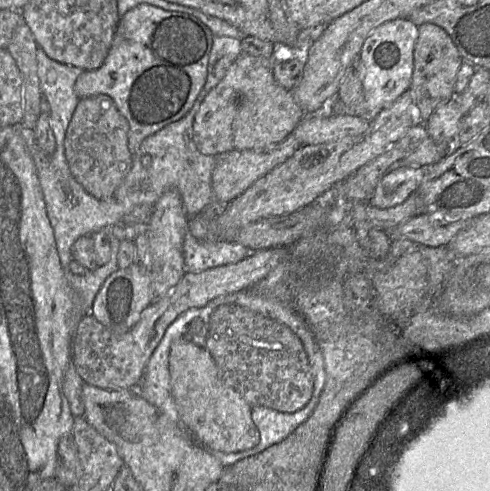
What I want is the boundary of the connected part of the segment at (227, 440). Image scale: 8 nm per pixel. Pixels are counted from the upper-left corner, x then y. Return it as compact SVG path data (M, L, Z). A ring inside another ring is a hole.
M173 343L169 353L171 390L182 423L198 439L214 450L236 453L254 447L259 432L251 418L251 406L233 387L233 379L223 374L205 348L192 343Z

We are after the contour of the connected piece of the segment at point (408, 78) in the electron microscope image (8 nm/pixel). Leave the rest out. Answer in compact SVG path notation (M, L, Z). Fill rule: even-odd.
M398 18L381 24L366 38L359 58L366 103L373 111L381 111L410 89L414 70L414 47L419 26L409 18Z

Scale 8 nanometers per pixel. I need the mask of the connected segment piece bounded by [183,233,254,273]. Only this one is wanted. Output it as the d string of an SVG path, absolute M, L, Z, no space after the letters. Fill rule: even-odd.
M187 233L183 242L186 273L198 273L220 266L238 263L254 251L229 242L199 241Z

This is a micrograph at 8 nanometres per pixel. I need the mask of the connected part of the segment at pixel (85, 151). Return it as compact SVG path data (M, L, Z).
M109 96L79 99L65 134L65 157L74 179L96 199L113 199L132 167L128 131L128 121Z

